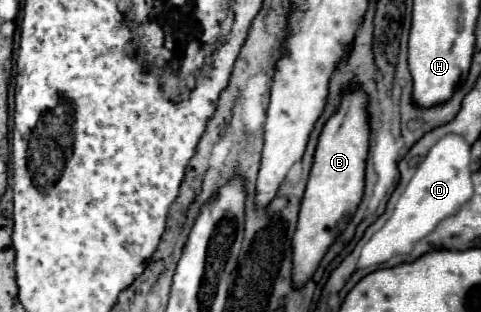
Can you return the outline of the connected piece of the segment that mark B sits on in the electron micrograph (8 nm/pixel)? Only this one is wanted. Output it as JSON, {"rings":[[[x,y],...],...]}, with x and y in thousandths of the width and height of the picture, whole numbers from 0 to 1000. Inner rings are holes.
{"rings":[[[732,292],[711,311],[703,362],[674,401],[636,619],[628,638],[615,747],[607,760],[607,920],[632,920],[694,766],[723,728],[757,619],[757,535],[765,503],[765,362],[761,298]]]}

